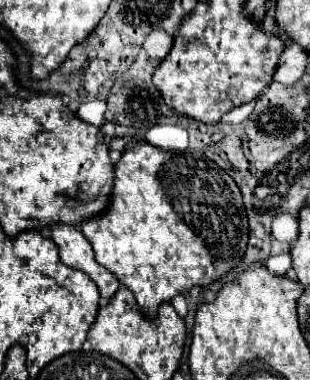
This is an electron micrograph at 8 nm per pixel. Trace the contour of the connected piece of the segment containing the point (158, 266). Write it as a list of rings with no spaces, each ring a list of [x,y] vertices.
[[[138,141],[132,149],[126,149],[122,153],[120,161],[114,167],[114,191],[110,195],[110,205],[102,211],[102,215],[86,219],[80,225],[80,231],[90,241],[90,245],[94,247],[96,261],[100,265],[104,265],[108,271],[112,271],[118,277],[118,281],[134,293],[134,297],[136,297],[136,301],[142,307],[146,317],[154,317],[160,303],[170,301],[174,295],[182,293],[184,289],[190,289],[194,285],[208,285],[208,283],[220,279],[222,275],[226,275],[232,267],[236,267],[236,263],[244,255],[246,243],[248,243],[248,219],[246,219],[246,211],[244,211],[244,205],[242,205],[240,189],[234,183],[234,179],[224,169],[220,169],[214,161],[210,161],[202,151],[192,151],[192,149],[164,151],[164,149],[158,149],[158,147],[154,147],[154,145],[146,143],[146,141]]]

